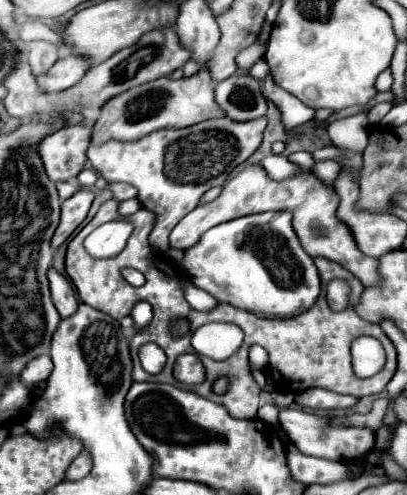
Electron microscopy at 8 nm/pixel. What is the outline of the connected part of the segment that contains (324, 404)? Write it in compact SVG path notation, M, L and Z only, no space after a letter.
M310 388L310 390L296 394L295 402L302 408L328 410L328 408L350 408L356 404L356 398L334 394L334 392L324 390L324 388Z

